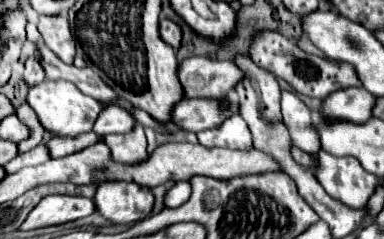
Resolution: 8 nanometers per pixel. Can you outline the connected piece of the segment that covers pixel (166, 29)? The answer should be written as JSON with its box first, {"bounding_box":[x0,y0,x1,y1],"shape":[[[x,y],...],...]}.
{"bounding_box":[160,20,182,50],"shape":[[[162,20],[160,22],[160,38],[170,44],[174,50],[180,48],[180,38],[182,38],[182,32],[180,32],[180,26],[170,22],[170,20]]]}

